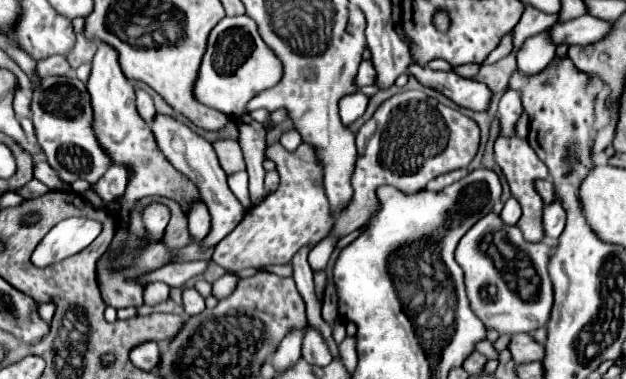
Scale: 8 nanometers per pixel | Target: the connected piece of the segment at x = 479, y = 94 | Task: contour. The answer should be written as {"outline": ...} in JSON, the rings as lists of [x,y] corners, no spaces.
{"outline":[[[410,64],[408,70],[418,78],[418,82],[442,92],[462,108],[470,108],[476,112],[486,112],[490,108],[492,90],[478,80],[458,76],[452,70],[434,72],[428,66],[420,66],[420,64]]]}

